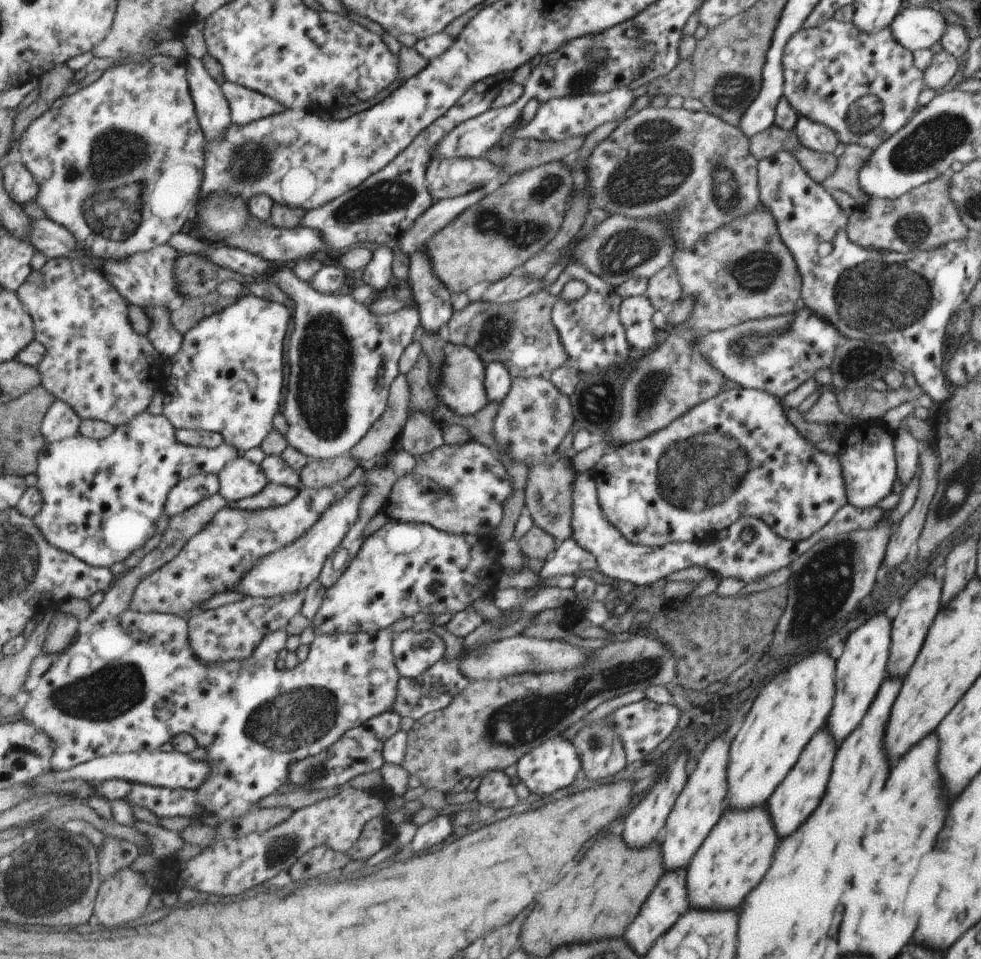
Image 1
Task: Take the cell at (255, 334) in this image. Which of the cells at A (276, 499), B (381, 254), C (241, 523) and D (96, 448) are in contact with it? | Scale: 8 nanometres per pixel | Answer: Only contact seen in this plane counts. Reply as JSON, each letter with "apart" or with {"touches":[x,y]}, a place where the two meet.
{"A":"apart","B":"apart","C":"apart","D":{"touches":[234,446]}}

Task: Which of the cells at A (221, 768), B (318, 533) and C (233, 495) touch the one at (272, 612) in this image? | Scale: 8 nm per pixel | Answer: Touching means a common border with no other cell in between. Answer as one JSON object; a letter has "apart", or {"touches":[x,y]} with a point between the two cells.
{"A":{"touches":[227,661]},"B":{"touches":[273,596]},"C":"apart"}

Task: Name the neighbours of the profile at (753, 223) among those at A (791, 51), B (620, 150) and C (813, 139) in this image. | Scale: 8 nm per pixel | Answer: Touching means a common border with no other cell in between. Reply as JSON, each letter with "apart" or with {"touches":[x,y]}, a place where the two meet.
{"A":"apart","B":{"touches":[718,227]},"C":"apart"}

